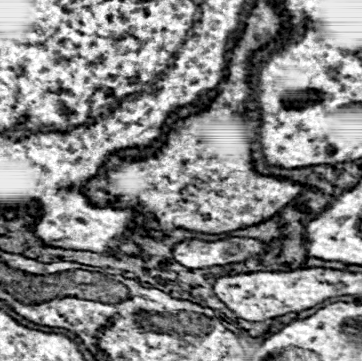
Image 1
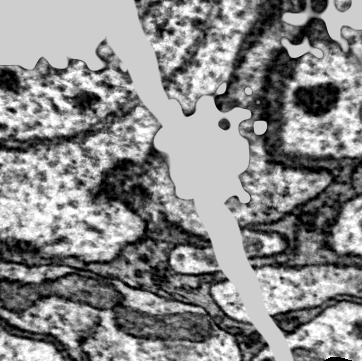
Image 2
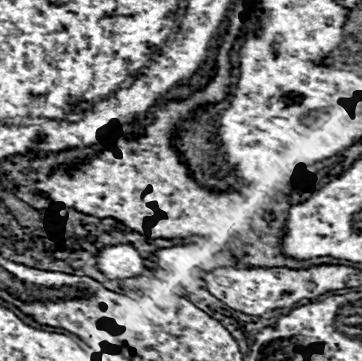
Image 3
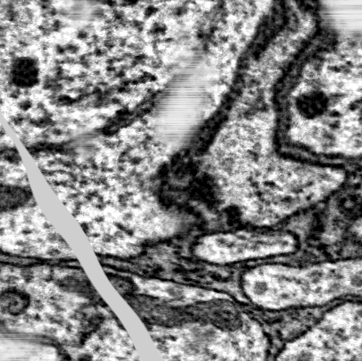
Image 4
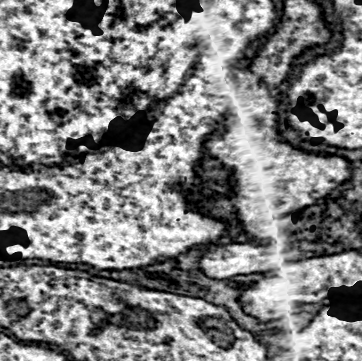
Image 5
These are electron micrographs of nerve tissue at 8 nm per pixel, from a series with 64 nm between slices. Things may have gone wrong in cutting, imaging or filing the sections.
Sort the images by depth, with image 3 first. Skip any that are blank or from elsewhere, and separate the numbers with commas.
3, 1, 2, 4, 5

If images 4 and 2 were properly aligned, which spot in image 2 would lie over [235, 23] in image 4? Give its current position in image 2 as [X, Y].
[234, 24]

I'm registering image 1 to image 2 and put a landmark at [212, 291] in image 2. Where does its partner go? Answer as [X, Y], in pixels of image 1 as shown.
[222, 286]

